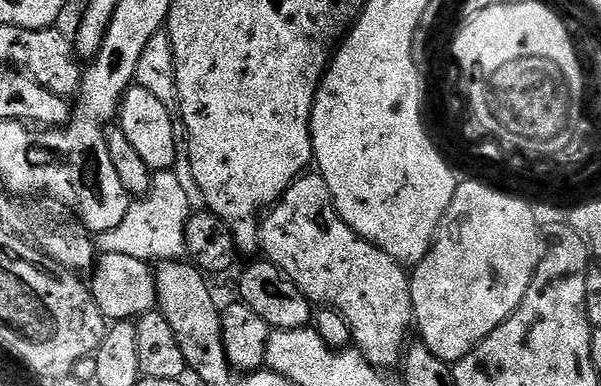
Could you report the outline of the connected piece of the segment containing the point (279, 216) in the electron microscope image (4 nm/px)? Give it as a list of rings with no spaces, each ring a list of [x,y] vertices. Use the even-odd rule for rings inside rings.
[[[305,174],[300,179],[290,185],[284,197],[277,200],[272,205],[270,211],[263,217],[260,225],[260,248],[265,252],[267,263],[272,264],[280,269],[285,276],[288,276],[294,282],[294,286],[298,286],[298,290],[302,290],[302,294],[307,300],[312,301],[313,305],[331,308],[344,321],[352,335],[352,344],[357,352],[361,352],[376,368],[381,370],[392,370],[392,367],[399,365],[402,360],[402,353],[406,347],[406,339],[404,340],[404,331],[411,329],[414,324],[412,314],[412,281],[409,273],[402,267],[400,261],[392,260],[382,250],[378,250],[370,242],[366,242],[354,230],[350,230],[350,226],[346,226],[346,222],[338,214],[338,210],[334,206],[334,202],[330,198],[330,190],[326,186],[324,179],[319,174]]]

